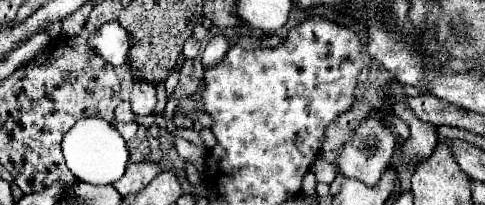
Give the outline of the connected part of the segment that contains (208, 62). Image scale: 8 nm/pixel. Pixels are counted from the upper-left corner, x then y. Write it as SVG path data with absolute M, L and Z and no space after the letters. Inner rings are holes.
M216 35L208 41L206 49L204 49L204 65L206 67L214 67L228 51L228 41L224 35Z

